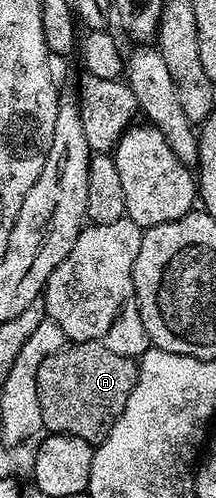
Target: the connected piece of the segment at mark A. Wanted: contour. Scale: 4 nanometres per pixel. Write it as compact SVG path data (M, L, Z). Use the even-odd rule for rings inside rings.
M74 341L66 344L65 348L55 355L43 359L39 367L37 394L42 426L49 429L50 434L66 433L83 439L88 445L100 445L119 419L123 407L127 407L127 399L137 382L137 366L138 362L134 358L115 355L115 351L107 351L107 347L94 341Z

